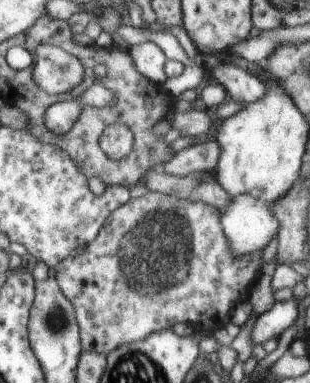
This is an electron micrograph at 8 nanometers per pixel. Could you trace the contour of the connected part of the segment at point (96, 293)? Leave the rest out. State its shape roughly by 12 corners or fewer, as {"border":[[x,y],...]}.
{"border":[[149,191],[57,269],[82,343],[222,330],[263,251]]}

